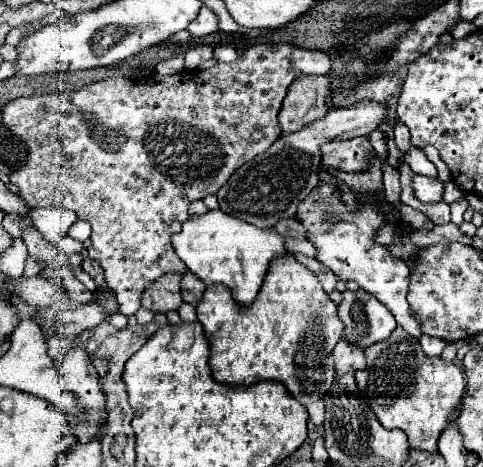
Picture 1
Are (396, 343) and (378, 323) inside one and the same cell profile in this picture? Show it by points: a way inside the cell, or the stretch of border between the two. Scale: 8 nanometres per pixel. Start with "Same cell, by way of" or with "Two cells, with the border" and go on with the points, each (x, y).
Two cells, with the border (364, 350), (374, 345), (374, 343), (388, 339), (397, 326)

